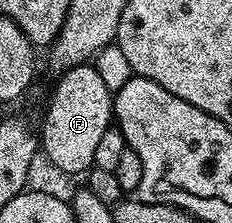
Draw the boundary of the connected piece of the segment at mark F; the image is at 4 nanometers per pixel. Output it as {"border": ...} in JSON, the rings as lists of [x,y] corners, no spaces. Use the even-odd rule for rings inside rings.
{"border":[[[93,63],[76,65],[64,70],[58,77],[61,78],[45,109],[45,122],[39,128],[39,149],[59,170],[72,175],[81,172],[84,174],[93,168],[95,146],[103,136],[103,131],[107,131],[114,120],[114,94],[107,83],[103,83],[96,64]]]}

